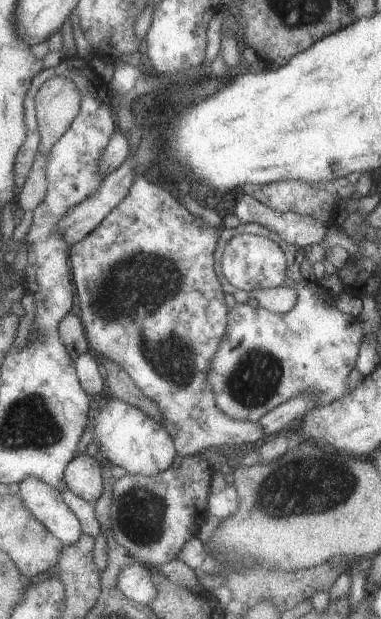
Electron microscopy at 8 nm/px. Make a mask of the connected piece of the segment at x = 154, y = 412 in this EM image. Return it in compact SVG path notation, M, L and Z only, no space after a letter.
M100 357L106 370L106 382L112 398L127 401L133 406L144 410L150 417L156 421L164 422L160 406L152 398L149 398L141 387L133 380L130 372L123 368L115 359Z

